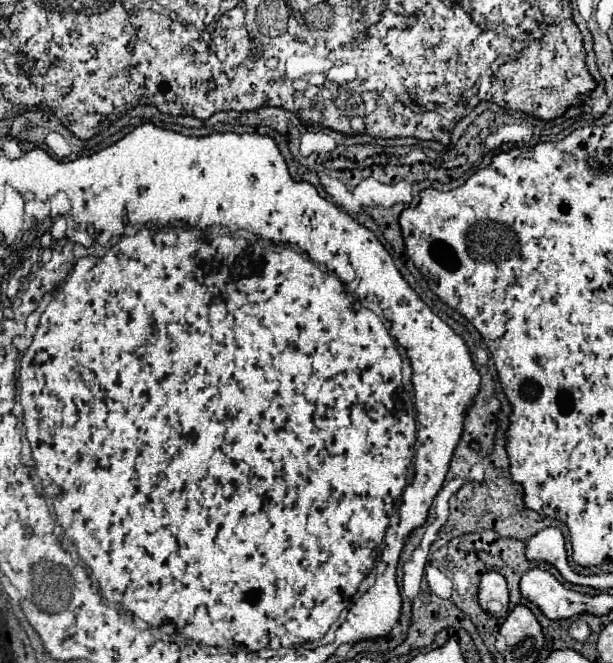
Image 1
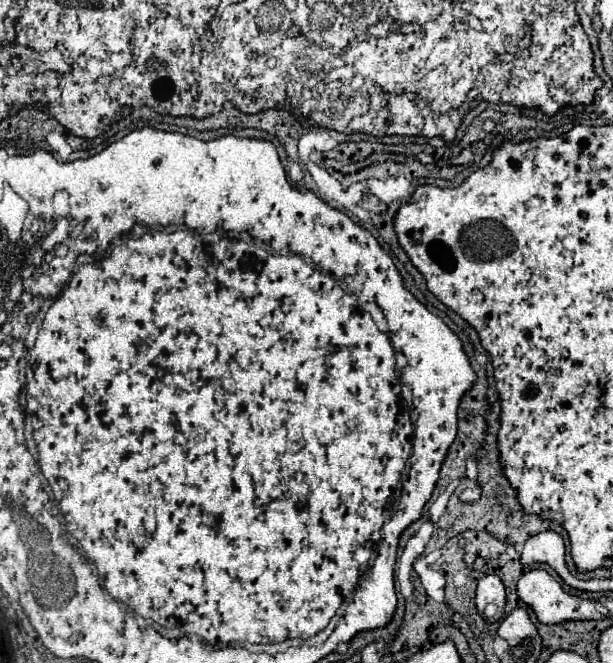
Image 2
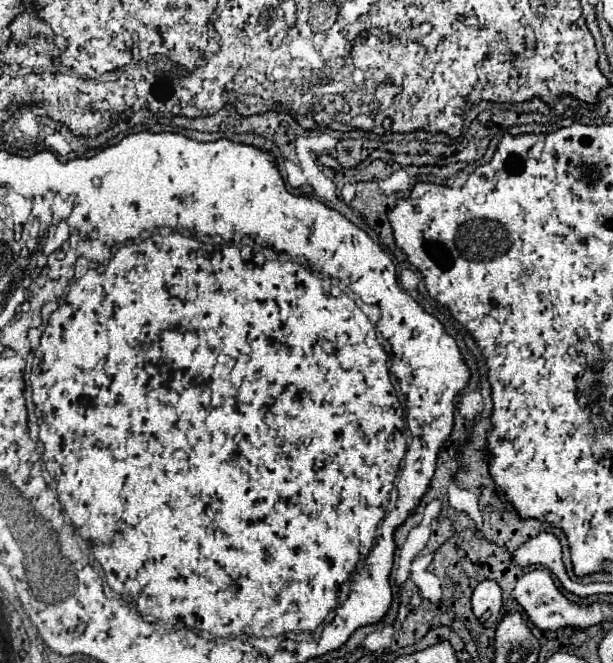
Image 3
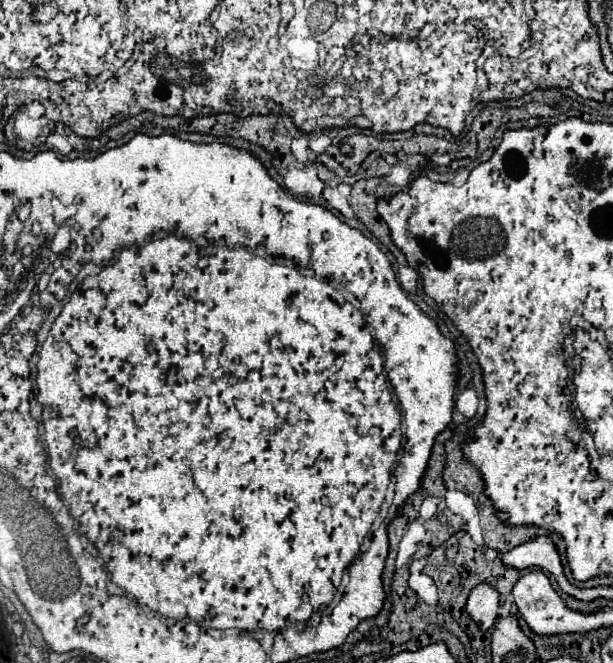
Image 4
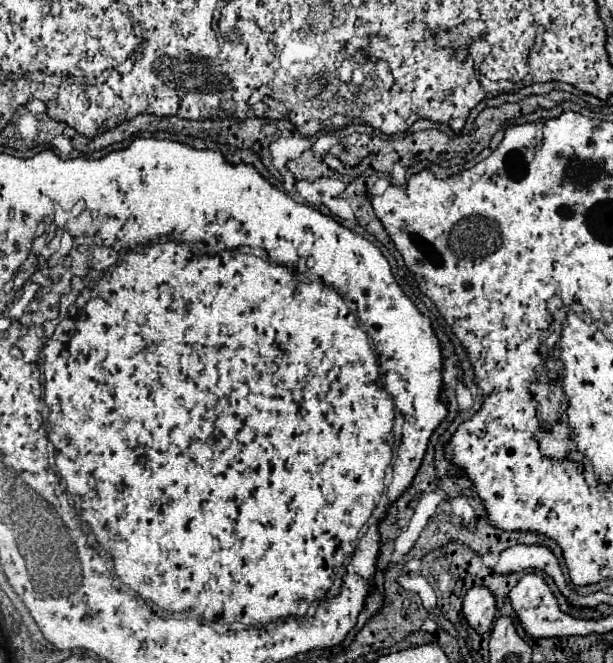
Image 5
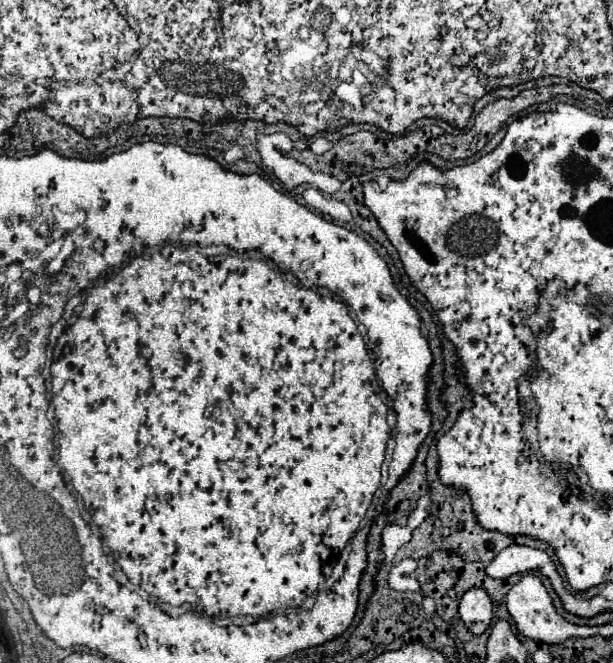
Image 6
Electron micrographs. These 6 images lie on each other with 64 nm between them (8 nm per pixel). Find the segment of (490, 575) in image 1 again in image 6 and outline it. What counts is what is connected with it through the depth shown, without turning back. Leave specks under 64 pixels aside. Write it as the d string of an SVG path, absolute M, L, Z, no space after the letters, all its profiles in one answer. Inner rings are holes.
M472 588L462 596L458 604L458 614L464 626L472 634L480 636L492 622L492 600L484 592L484 588Z

